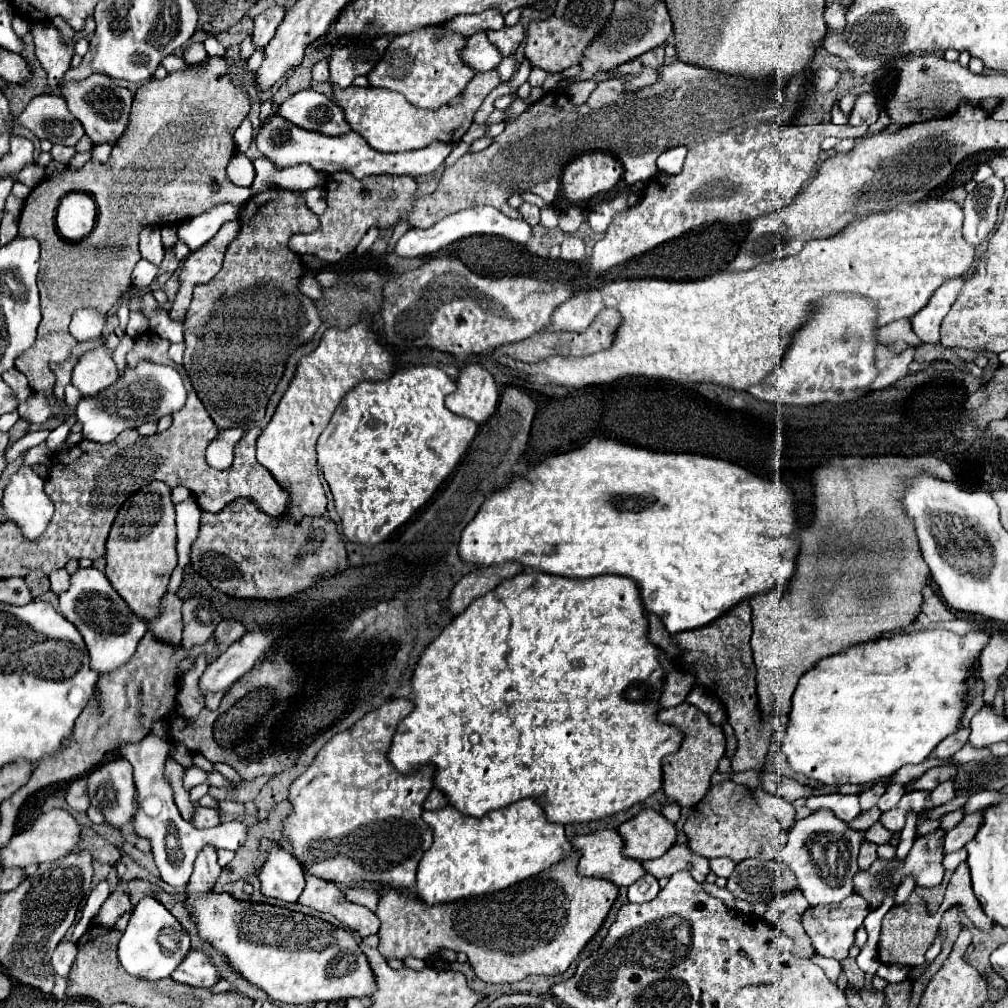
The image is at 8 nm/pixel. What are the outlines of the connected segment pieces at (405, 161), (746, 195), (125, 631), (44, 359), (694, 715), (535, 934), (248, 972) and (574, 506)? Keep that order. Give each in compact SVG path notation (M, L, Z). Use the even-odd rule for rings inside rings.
M271 115L265 125L259 127L259 137L257 137L257 147L259 151L283 165L311 165L315 171L323 173L337 173L337 171L349 171L357 179L363 179L367 175L379 175L379 173L391 173L391 175L429 175L433 173L451 153L451 147L447 143L435 141L423 149L417 151L405 151L405 153L379 153L369 143L355 131L349 131L345 135L321 135L321 133L311 133L305 129L299 129L291 125L289 121L281 119L279 115Z
M761 123L745 129L745 133L725 133L691 147L683 171L671 177L663 173L655 175L639 205L627 209L623 223L613 229L613 233L607 229L605 237L595 243L593 257L589 259L591 277L651 251L661 243L679 239L691 231L701 231L713 223L737 225L783 209L815 174L823 139L831 135L857 139L865 133L867 127L833 123L789 127Z
M95 567L79 569L77 573L73 573L69 591L59 595L59 609L61 615L79 629L89 651L89 665L99 673L113 671L127 663L147 631L145 621L131 613L127 603L123 603L123 599L107 581L105 573L97 571Z
M207 57L205 69L187 69L169 73L163 81L151 79L139 87L133 99L131 109L131 125L127 125L127 137L115 145L113 155L107 163L87 161L77 171L65 171L59 179L47 177L43 179L27 197L25 213L21 211L19 219L19 235L35 237L41 243L41 267L39 267L39 293L41 293L41 313L43 321L37 329L37 341L15 359L15 367L29 379L33 391L49 393L55 385L55 375L49 369L51 363L63 363L71 349L77 345L77 339L69 333L71 315L81 307L95 307L101 313L109 313L117 303L119 295L131 285L131 273L141 259L137 245L139 233L147 225L159 223L179 223L181 219L189 219L201 215L203 211L227 203L237 201L243 203L251 197L249 187L237 187L227 179L227 163L235 153L233 131L241 125L241 121L249 113L249 97L245 91L231 81L229 61L227 57ZM213 183L219 185L219 191L213 191ZM71 191L85 191L93 197L97 205L97 217L93 231L81 241L67 241L57 235L55 229L55 209L63 195Z
M681 703L681 705L671 707L671 709L661 709L659 711L659 721L675 725L685 733L685 739L681 743L681 751L677 751L673 755L667 755L663 759L663 789L665 789L665 795L671 801L679 803L681 807L697 805L705 797L705 793L709 789L709 783L711 783L711 777L717 771L719 759L725 753L725 733L721 729L721 725L715 725L709 719L709 715L705 715L703 711L699 711L691 703Z
M573 851L567 859L555 863L553 867L541 871L535 877L519 881L517 885L511 885L499 893L455 901L455 905L427 905L425 901L419 901L419 897L401 895L397 893L397 889L383 887L379 891L379 905L375 911L375 915L381 921L379 951L383 957L397 957L397 959L405 957L425 959L427 955L433 955L441 949L467 953L475 975L485 983L515 983L529 975L565 973L567 967L579 957L585 945L601 929L611 905L619 895L619 887L615 887L607 879L577 875L579 859L581 853Z
M205 845L201 853L197 853L195 869L187 885L187 909L197 921L199 937L225 953L229 967L263 989L273 1001L313 1005L321 999L339 1001L375 991L375 977L367 955L359 953L361 949L349 929L275 905L253 905L237 901L227 893L215 895L211 889L219 873L217 849Z
M593 439L581 449L549 457L547 461L539 463L529 471L529 477L517 477L509 487L489 495L489 499L483 503L475 519L463 529L459 553L465 561L471 561L475 565L495 565L503 561L521 561L525 567L553 573L561 577L571 579L587 579L598 575L625 575L637 581L641 589L643 605L649 613L655 613L661 617L663 625L671 635L699 629L703 625L713 623L717 617L725 615L729 609L739 605L741 601L749 601L757 595L765 595L769 591L775 593L787 593L791 587L791 581L795 577L795 561L799 555L801 539L797 535L797 517L795 517L795 505L791 499L788 487L782 481L767 481L751 471L733 465L725 459L705 457L705 455L691 455L691 453L653 453L647 449L631 447L615 439Z

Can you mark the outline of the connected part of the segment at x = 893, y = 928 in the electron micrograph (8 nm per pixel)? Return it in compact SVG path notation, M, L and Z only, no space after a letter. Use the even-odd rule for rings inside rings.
M911 895L905 903L891 907L891 911L883 917L883 927L881 927L881 937L877 943L877 957L881 963L905 963L909 967L919 967L925 963L925 951L933 943L937 931L939 931L941 917L935 919L935 915L917 915L917 897Z

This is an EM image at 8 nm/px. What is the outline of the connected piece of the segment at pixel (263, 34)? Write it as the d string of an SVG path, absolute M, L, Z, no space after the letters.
M271 7L271 9L263 11L255 19L255 27L253 27L255 49L263 49L271 41L271 37L275 35L275 29L283 21L283 17L285 17L285 9L283 7Z

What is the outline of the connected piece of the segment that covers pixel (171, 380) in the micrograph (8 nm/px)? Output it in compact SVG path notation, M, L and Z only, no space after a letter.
M139 359L135 367L127 365L123 377L119 377L115 385L109 385L107 389L103 389L103 393L97 393L95 397L81 397L75 407L75 423L83 427L85 439L95 441L95 443L113 443L123 429L137 429L147 421L159 421L165 415L173 415L185 405L185 399L187 399L187 391L183 387L183 379L177 369L169 365L153 363L149 359Z

